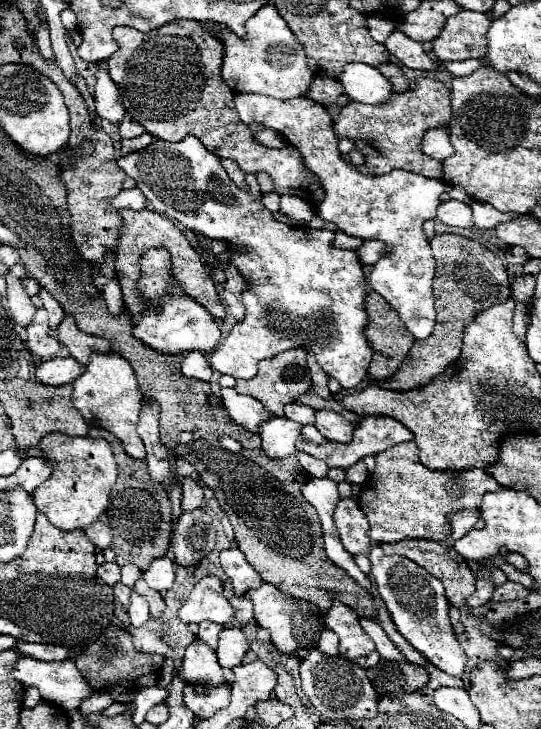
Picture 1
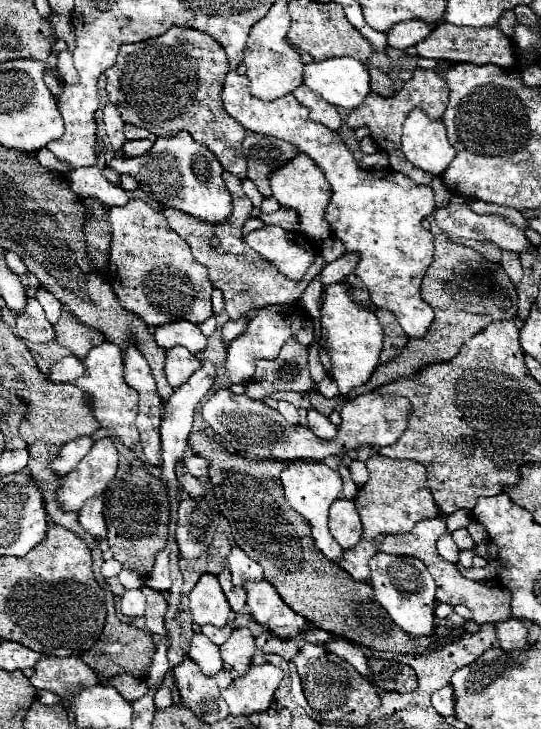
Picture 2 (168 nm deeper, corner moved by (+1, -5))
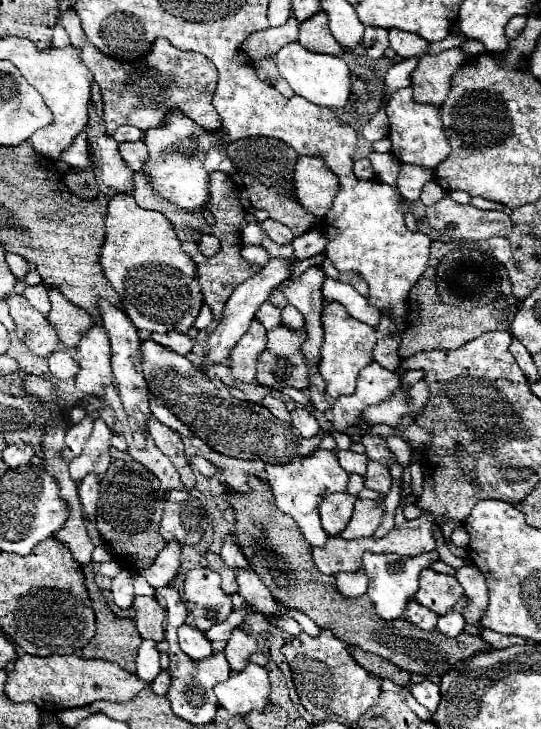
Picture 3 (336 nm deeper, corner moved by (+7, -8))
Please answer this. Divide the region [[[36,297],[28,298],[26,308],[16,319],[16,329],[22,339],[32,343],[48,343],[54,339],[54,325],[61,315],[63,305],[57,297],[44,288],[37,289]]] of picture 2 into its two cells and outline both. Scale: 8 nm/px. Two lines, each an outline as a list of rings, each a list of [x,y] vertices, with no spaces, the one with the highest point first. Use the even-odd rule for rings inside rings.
[[[44,288],[37,289],[36,299],[42,305],[43,311],[45,311],[46,318],[52,325],[54,325],[61,315],[63,305],[57,297],[54,297],[50,291],[46,291]]]
[[[28,298],[26,308],[16,319],[16,329],[22,339],[32,343],[48,343],[54,339],[54,329],[36,298]]]

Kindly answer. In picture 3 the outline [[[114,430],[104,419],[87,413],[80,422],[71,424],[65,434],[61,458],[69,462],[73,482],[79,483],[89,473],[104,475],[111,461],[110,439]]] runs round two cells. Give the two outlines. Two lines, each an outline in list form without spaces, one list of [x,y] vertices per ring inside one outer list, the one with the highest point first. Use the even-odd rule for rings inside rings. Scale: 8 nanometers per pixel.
[[[87,413],[80,422],[70,425],[65,434],[65,443],[61,451],[62,459],[71,461],[80,456],[84,443],[93,430],[94,419],[96,419],[96,416]]]
[[[96,416],[93,430],[84,443],[80,456],[69,462],[69,473],[73,482],[79,483],[89,473],[104,475],[111,461],[110,439],[114,430],[107,426],[104,419]]]

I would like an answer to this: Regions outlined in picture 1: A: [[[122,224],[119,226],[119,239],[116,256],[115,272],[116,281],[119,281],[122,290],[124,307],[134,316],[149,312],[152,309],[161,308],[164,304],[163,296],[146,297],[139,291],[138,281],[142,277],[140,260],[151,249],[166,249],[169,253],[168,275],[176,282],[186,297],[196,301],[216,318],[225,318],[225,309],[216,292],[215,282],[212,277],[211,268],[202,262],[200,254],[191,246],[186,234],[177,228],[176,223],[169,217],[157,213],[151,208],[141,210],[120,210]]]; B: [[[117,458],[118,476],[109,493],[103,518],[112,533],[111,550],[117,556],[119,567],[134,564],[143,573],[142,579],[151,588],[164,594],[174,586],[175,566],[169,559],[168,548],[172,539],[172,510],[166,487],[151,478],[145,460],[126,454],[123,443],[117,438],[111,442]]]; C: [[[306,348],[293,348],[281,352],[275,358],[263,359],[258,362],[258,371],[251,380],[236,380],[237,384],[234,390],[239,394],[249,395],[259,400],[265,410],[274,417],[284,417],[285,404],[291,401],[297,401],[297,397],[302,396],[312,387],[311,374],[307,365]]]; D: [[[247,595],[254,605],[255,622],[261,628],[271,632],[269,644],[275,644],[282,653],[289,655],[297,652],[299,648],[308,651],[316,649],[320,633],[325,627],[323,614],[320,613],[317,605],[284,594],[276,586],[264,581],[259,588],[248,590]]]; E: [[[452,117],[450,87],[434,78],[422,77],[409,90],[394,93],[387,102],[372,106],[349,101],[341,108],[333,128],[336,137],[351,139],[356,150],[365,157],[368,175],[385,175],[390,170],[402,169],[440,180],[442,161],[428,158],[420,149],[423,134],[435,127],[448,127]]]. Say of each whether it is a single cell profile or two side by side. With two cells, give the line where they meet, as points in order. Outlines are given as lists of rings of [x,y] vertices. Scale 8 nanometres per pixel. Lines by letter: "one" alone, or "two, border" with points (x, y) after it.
A: one
B: two, border (165, 555), (157, 557), (142, 572)
C: one
D: one
E: one

